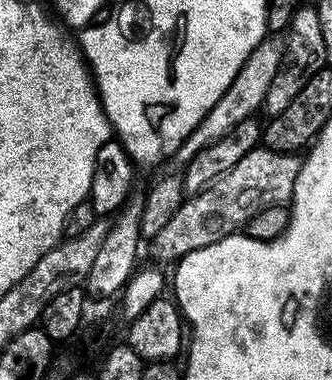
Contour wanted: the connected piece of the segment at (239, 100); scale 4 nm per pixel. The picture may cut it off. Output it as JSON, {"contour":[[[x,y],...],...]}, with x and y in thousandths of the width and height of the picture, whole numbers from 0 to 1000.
{"contour":[[[795,97],[783,108],[774,129],[762,129],[762,139],[750,139],[738,171],[726,171],[714,203],[702,203],[702,224],[690,224],[690,234],[678,234],[666,266],[654,266],[654,276],[642,276],[642,287],[630,287],[630,297],[599,321],[593,339],[581,339],[581,350],[569,350],[560,371],[530,392],[521,411],[524,426],[560,434],[596,397],[617,392],[642,371],[678,361],[678,350],[690,350],[741,313],[759,311],[771,300],[765,292],[792,282],[798,255],[810,245],[810,224],[822,216],[822,203],[834,203],[834,182],[852,158],[855,121],[855,105],[840,97]]]}

